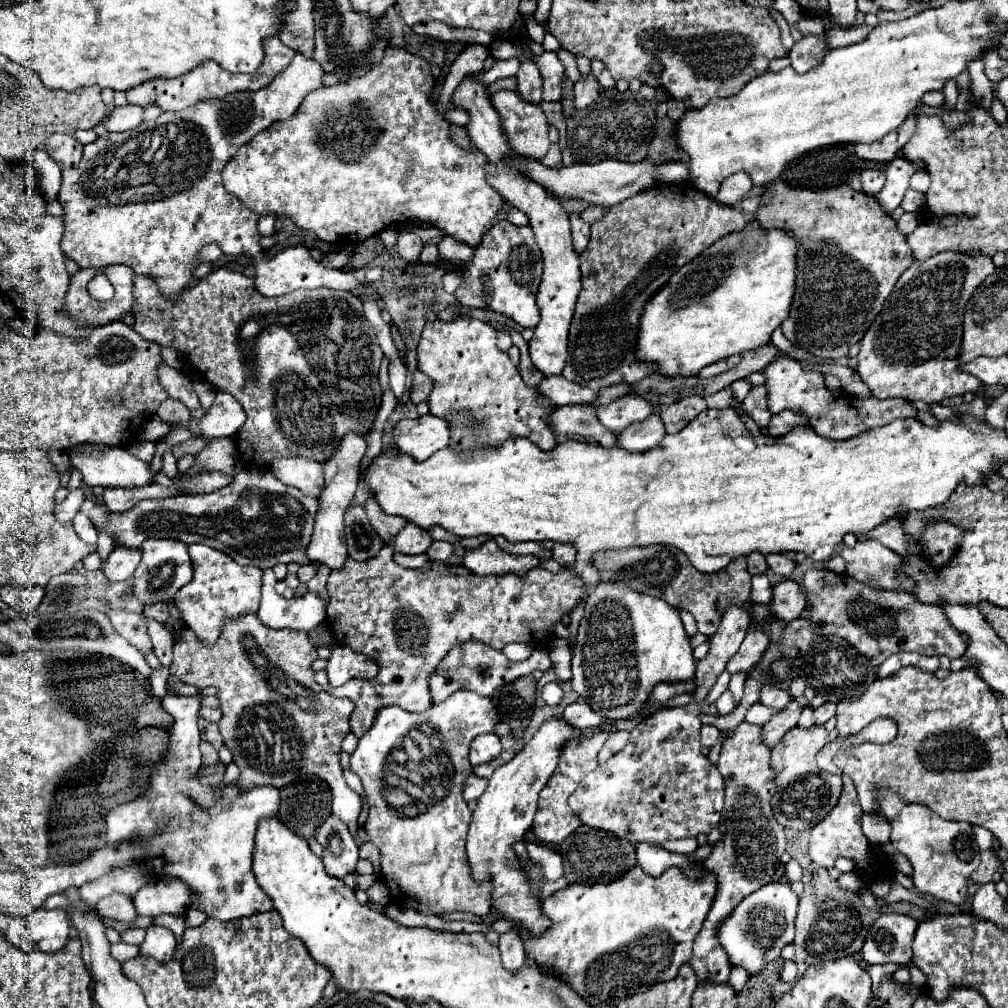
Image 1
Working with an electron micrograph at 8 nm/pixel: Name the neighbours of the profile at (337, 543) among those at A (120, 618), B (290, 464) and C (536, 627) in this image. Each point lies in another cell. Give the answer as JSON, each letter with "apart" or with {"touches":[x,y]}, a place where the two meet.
{"A":"apart","B":{"touches":[324,480]},"C":{"touches":[342,567]}}

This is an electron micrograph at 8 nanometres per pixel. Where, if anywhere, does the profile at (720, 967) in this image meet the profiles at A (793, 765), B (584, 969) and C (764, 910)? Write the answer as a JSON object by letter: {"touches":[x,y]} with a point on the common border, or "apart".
{"A":{"touches":[774,792]},"B":{"touches":[709,910]},"C":{"touches":[726,917]}}

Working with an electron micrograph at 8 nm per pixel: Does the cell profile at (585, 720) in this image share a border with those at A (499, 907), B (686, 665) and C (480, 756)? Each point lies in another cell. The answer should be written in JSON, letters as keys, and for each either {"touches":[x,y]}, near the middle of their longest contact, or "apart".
{"A":{"touches":[570,725]},"B":{"touches":[595,710]},"C":"apart"}

